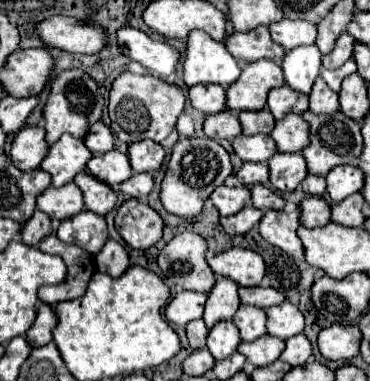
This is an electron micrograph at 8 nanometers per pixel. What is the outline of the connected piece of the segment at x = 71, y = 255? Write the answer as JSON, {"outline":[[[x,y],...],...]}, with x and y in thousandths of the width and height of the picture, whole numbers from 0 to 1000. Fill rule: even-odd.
{"outline":[[[132,617],[105,638],[105,654],[116,664],[154,664],[170,675],[181,696],[181,727],[165,748],[138,748],[138,753],[111,753],[105,759],[105,785],[127,801],[154,801],[165,790],[208,785],[230,769],[235,738],[257,717],[257,680],[251,669],[230,664],[230,654],[208,643],[170,638],[154,627],[154,617]]]}

